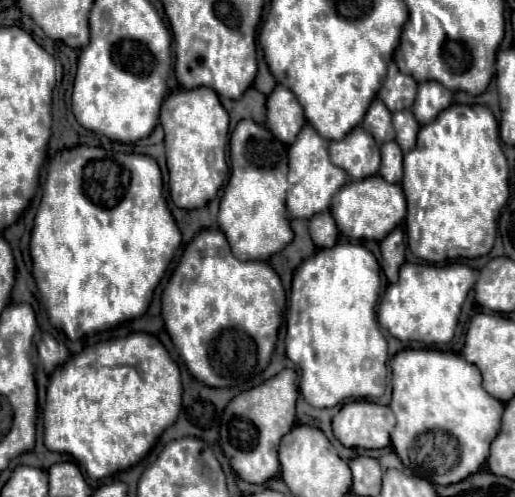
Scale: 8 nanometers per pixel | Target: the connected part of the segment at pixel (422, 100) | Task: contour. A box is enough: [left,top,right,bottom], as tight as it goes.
[413,81,453,125]

